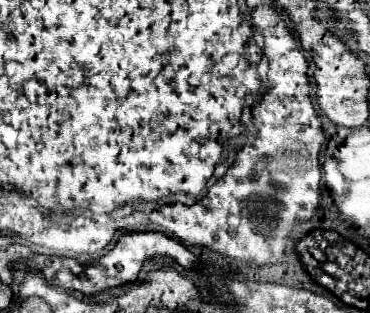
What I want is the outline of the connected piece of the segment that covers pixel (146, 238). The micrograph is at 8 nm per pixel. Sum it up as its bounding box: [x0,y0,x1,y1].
[73,232,197,294]

